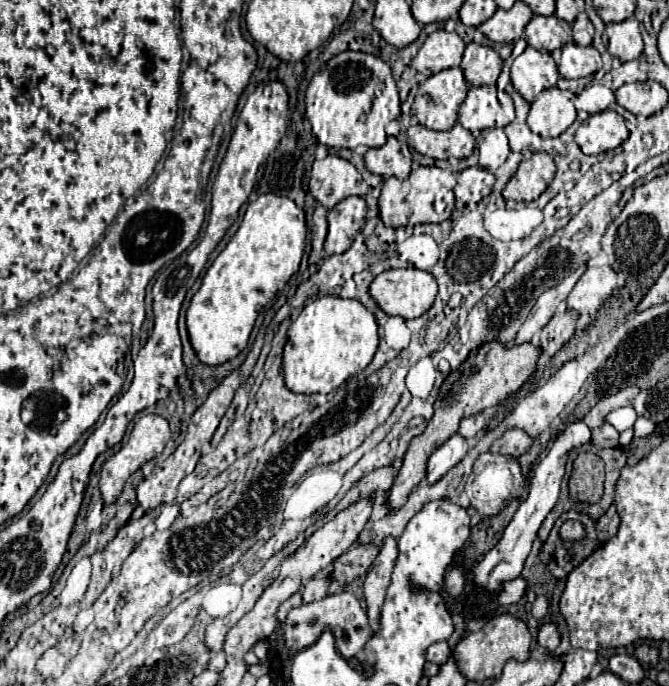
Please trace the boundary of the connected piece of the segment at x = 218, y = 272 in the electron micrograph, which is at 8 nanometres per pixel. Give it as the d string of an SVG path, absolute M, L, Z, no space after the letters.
M265 193L265 195L259 195L253 203L249 203L237 233L207 269L201 289L193 295L191 305L187 309L189 339L197 357L205 365L221 365L237 357L247 347L247 341L259 311L287 285L291 275L299 271L299 263L305 251L305 235L307 235L305 213L291 199Z

